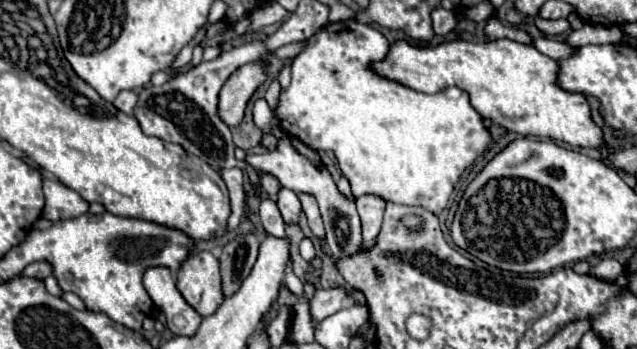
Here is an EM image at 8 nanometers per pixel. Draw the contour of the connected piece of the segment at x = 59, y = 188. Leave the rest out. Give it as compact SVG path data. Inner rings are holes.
M45 179L43 193L45 193L45 209L43 209L45 219L51 221L73 219L87 213L89 209L87 201L83 201L75 191L71 191L57 179Z

